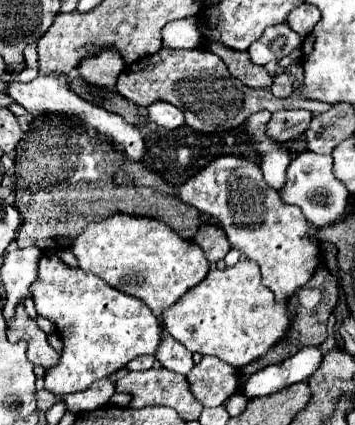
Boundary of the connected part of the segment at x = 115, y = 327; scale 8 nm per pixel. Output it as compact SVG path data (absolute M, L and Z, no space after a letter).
M46 253L38 263L38 279L30 285L38 315L56 323L64 349L58 365L46 371L46 389L54 395L86 391L94 381L120 371L130 359L156 351L160 323L138 299L112 289L98 275L62 263L56 253Z

